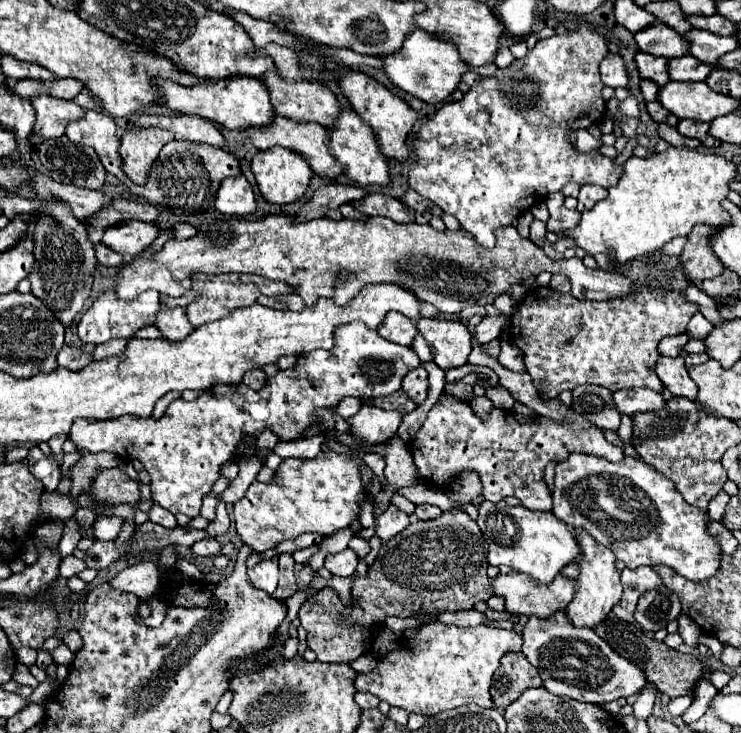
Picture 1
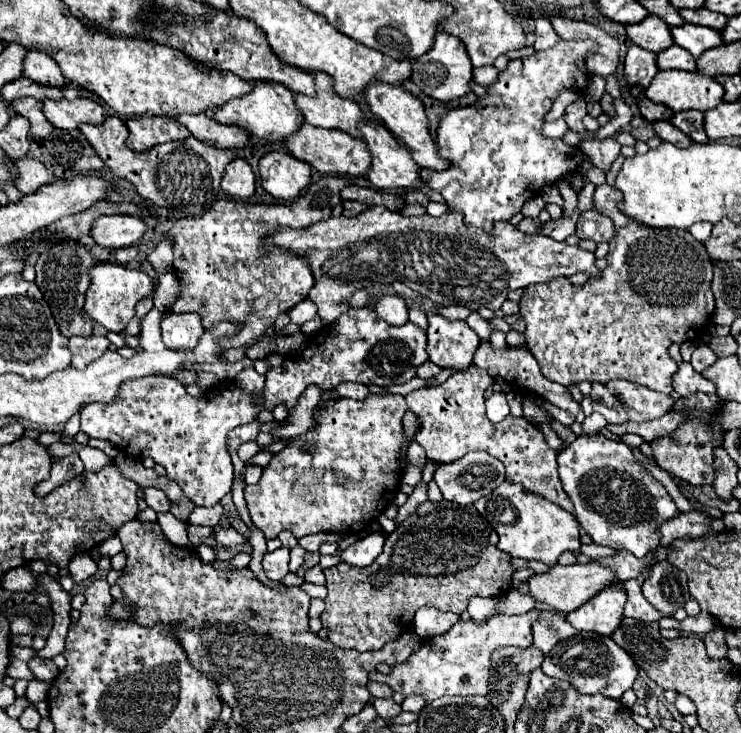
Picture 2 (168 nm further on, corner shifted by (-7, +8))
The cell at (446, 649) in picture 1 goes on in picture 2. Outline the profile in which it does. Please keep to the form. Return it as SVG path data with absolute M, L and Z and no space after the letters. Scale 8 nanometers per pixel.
M530 610L520 616L496 614L486 624L476 624L474 620L456 622L446 634L440 634L432 640L426 640L408 662L394 666L390 674L372 672L370 680L388 684L394 692L402 692L404 696L418 694L432 702L442 696L460 696L460 694L488 694L488 678L490 678L490 654L500 646L532 646L532 624L540 618L540 610Z

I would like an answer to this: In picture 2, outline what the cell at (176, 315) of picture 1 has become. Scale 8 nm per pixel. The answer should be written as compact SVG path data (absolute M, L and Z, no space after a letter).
M164 314L160 326L164 344L172 350L190 350L204 334L196 314Z

